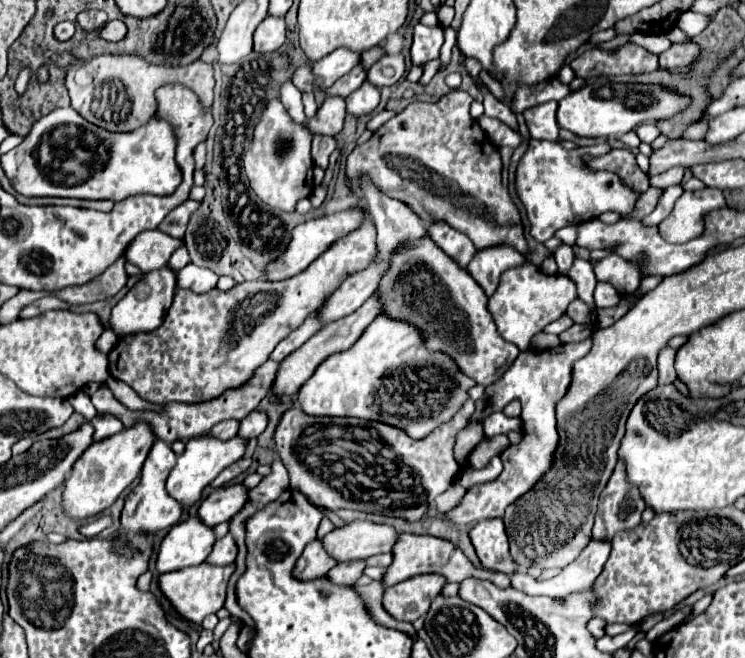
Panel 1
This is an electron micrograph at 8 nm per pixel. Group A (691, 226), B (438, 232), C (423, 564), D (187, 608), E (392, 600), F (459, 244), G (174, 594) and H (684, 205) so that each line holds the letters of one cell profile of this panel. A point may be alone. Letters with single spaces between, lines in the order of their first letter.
A H
B F
C
D G
E

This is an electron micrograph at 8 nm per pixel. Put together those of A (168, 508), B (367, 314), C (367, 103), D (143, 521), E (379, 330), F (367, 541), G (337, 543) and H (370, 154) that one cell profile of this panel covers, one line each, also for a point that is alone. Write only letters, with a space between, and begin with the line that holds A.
A D
B
C
E
F G
H

